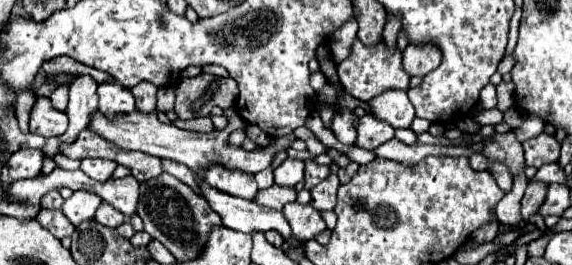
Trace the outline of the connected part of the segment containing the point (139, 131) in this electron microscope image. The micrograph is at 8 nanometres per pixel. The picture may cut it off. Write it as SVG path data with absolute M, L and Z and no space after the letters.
M225 109L225 117L227 117L227 127L223 127L219 131L211 131L211 133L193 133L193 131L183 131L183 129L175 127L173 123L161 123L157 119L157 113L143 115L137 111L137 113L131 113L131 117L121 117L121 121L115 125L107 125L107 121L103 121L103 117L99 117L99 111L97 111L91 119L89 129L95 129L95 133L105 137L113 145L119 145L121 149L141 151L141 153L149 153L149 155L155 155L161 159L171 159L171 161L187 165L195 173L207 171L211 165L221 165L231 171L243 171L243 173L255 175L255 173L263 171L265 167L271 167L273 155L281 149L287 149L295 141L295 135L289 135L285 139L275 139L267 149L245 151L241 147L233 147L233 145L229 145L229 135L231 135L231 131L239 129L239 115L235 109Z

